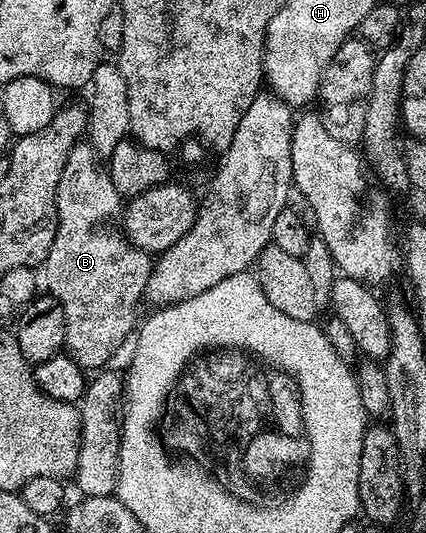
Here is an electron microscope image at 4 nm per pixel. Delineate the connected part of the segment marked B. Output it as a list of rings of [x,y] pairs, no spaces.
[[[80,140],[68,154],[64,172],[60,174],[54,209],[58,227],[44,263],[44,286],[63,309],[66,321],[65,349],[76,360],[76,364],[87,372],[100,369],[125,344],[126,337],[135,333],[136,323],[139,321],[138,305],[143,305],[145,288],[154,268],[151,255],[136,248],[121,233],[98,230],[109,218],[117,219],[123,206],[124,199],[116,192],[98,154],[91,148],[89,141]]]

